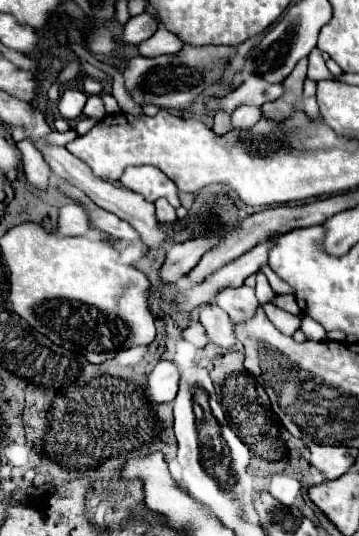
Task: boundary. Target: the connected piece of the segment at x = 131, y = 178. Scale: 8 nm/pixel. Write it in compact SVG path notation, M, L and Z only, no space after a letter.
M153 166L127 168L119 182L125 188L141 194L149 202L155 202L157 198L167 198L173 208L181 206L175 184L159 168L153 168Z

